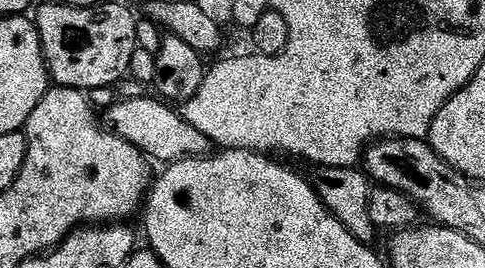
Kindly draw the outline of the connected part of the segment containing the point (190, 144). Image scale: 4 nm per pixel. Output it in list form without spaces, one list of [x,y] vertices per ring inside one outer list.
[[[158,97],[123,99],[108,109],[107,119],[106,122],[113,128],[117,137],[129,141],[129,145],[142,151],[148,160],[155,162],[156,159],[157,162],[163,163],[162,165],[206,156],[213,147],[205,133],[197,133],[197,129],[193,129],[193,125],[189,125],[174,106],[168,105]]]

